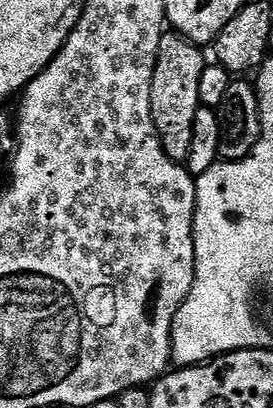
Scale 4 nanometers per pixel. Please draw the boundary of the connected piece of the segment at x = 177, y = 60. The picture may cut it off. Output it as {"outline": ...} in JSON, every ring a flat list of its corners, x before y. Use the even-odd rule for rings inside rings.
{"outline":[[164,30,157,49,153,81,151,82,151,112,155,134,159,136,165,153,175,163,186,164,189,145,193,145,193,119,200,109,201,73,209,65,203,60,204,48,191,43,176,31]]}

